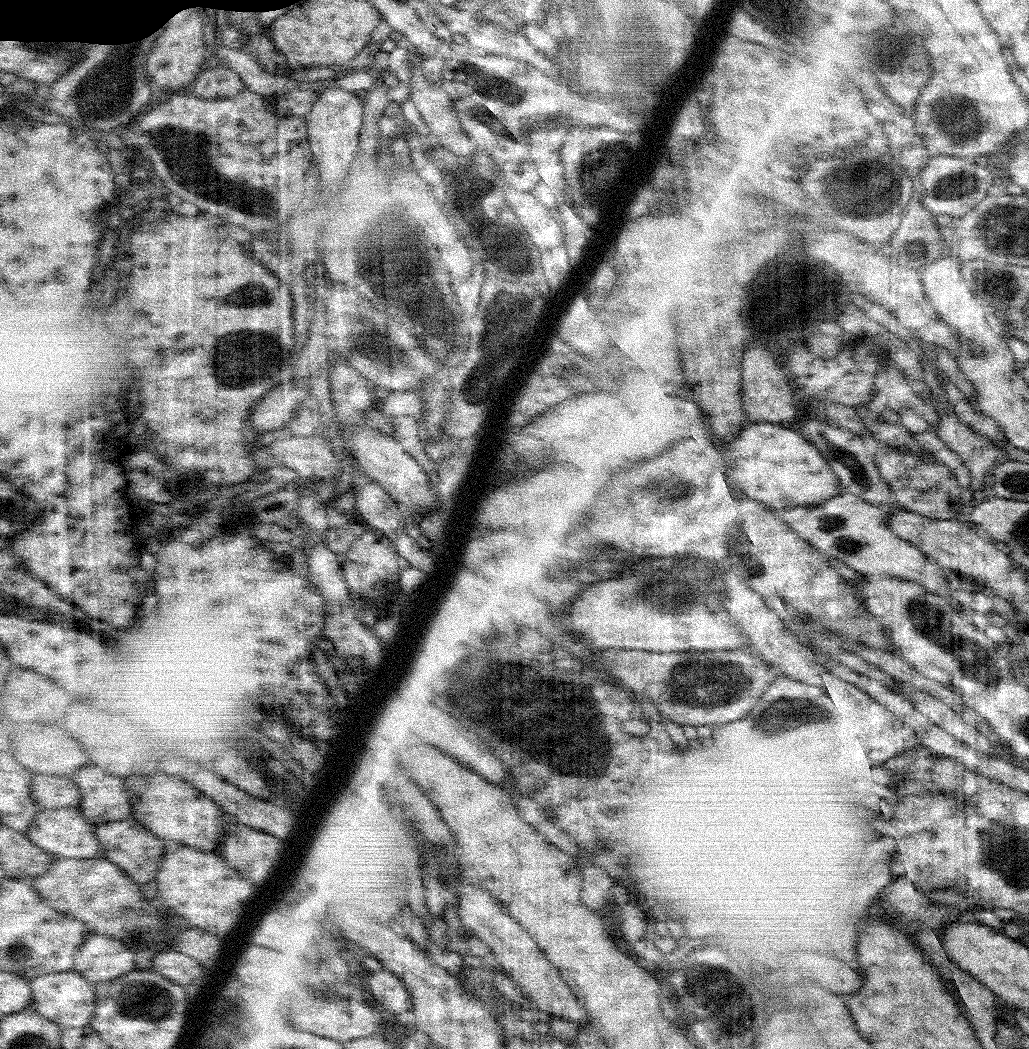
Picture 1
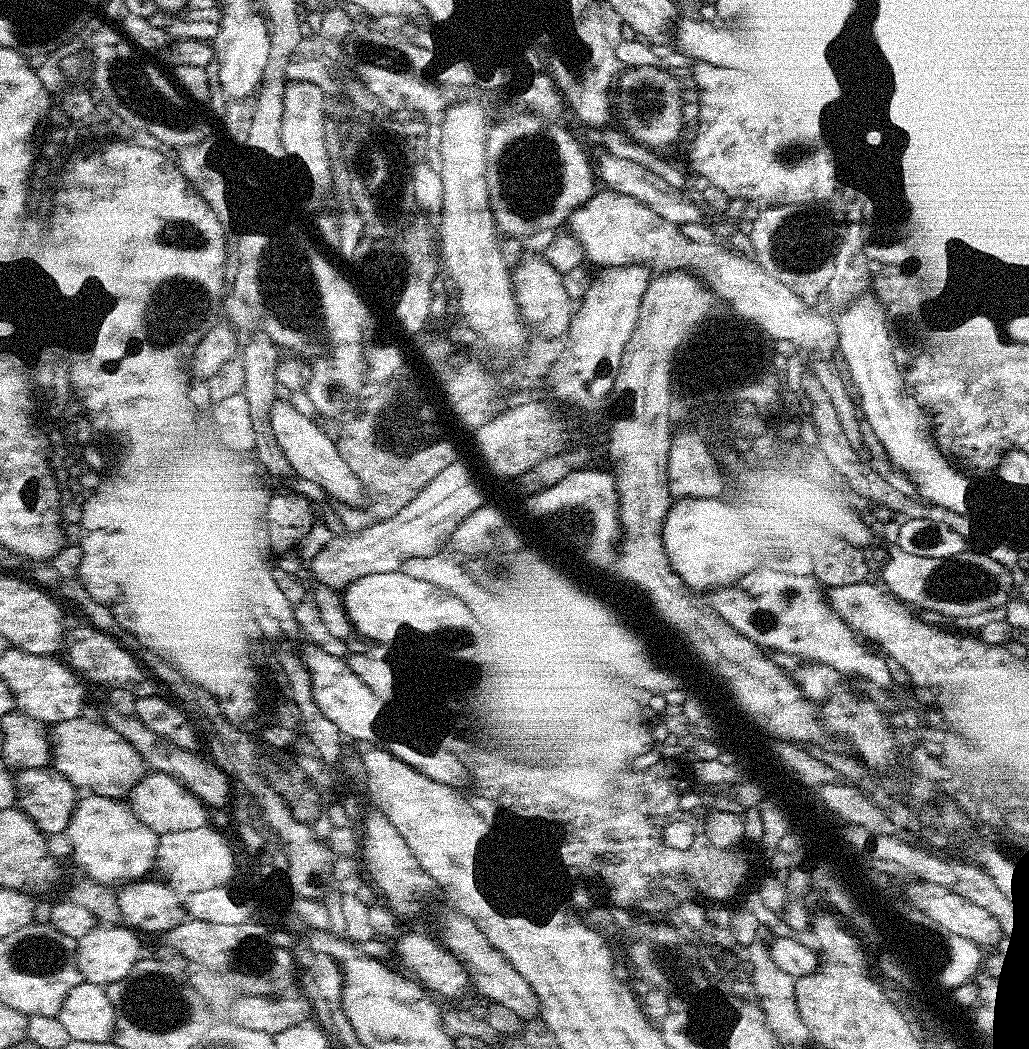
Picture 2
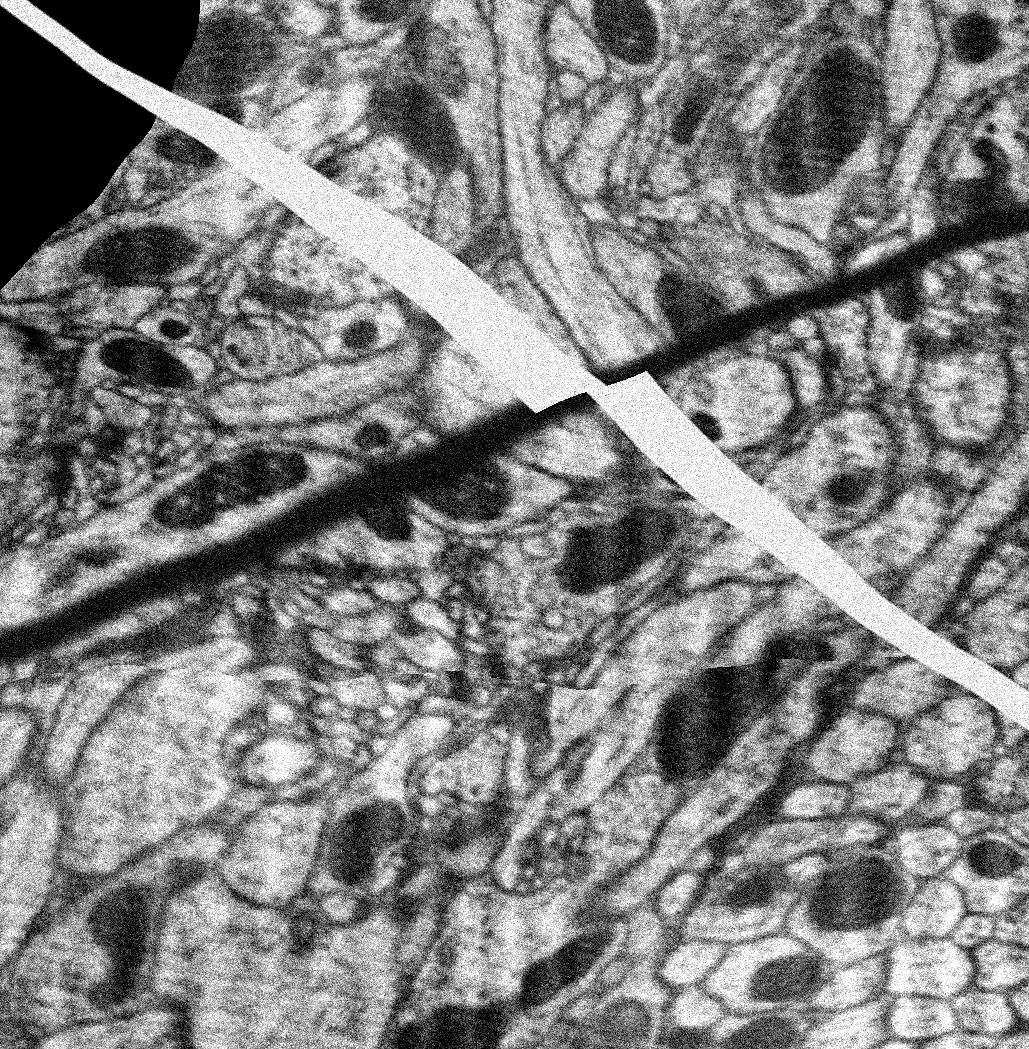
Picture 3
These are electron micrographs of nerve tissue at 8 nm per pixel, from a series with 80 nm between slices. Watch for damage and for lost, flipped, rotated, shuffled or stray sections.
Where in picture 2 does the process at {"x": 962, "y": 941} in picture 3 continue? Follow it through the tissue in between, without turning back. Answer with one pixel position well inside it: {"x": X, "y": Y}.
{"x": 47, "y": 1033}

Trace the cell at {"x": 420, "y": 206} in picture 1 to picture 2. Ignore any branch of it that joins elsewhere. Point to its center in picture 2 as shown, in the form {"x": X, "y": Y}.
{"x": 303, "y": 127}

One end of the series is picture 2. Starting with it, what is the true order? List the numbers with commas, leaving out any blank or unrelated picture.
2, 1, 3

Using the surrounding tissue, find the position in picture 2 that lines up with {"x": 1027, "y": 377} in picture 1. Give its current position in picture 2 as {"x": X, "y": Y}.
{"x": 937, "y": 436}

